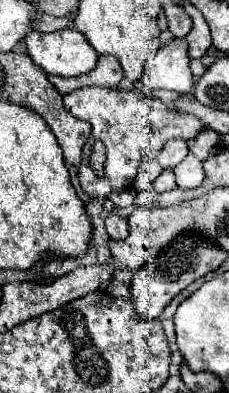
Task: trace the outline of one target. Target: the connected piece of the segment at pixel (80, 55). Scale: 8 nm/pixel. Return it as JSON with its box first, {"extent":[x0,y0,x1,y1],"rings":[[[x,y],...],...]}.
{"extent":[24,29,98,77],"rings":[[[64,29],[58,33],[32,31],[24,41],[32,61],[50,75],[78,77],[90,73],[98,65],[94,47],[76,29]]]}

